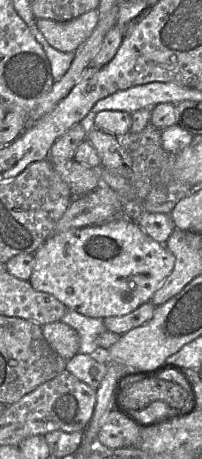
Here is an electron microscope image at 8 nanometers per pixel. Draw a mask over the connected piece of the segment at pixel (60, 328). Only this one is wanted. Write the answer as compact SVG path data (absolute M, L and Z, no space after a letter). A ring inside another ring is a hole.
M54 322L43 325L42 333L51 349L66 361L79 353L80 337L67 324Z

